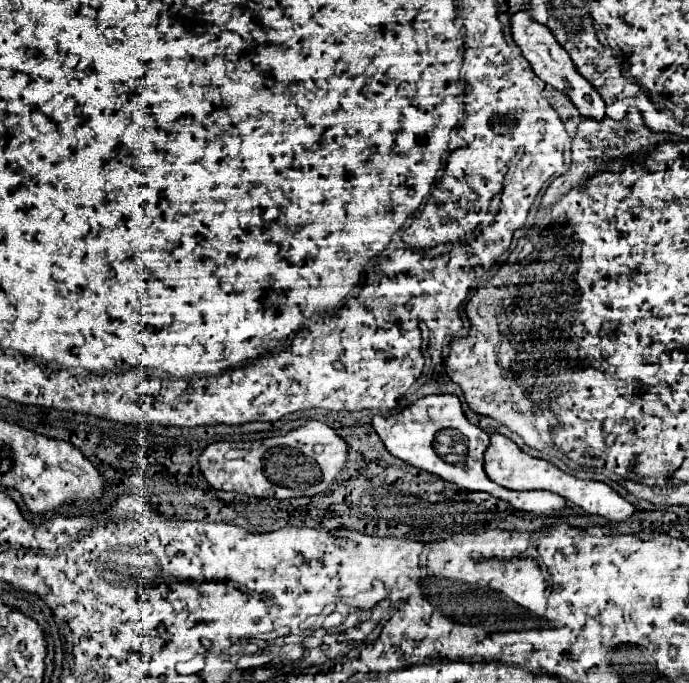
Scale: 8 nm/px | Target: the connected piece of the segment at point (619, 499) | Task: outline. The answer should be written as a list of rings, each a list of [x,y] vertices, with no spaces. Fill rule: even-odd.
[[[499,432],[491,434],[491,444],[489,444],[487,456],[485,456],[485,472],[495,484],[499,484],[503,488],[555,492],[555,494],[563,496],[567,502],[583,508],[585,512],[603,516],[611,522],[623,522],[635,514],[635,506],[631,502],[627,502],[623,496],[619,496],[611,486],[607,486],[603,482],[595,482],[595,480],[579,480],[575,476],[569,476],[563,470],[559,470],[557,466],[553,466],[551,462],[525,454],[511,438],[507,438]]]

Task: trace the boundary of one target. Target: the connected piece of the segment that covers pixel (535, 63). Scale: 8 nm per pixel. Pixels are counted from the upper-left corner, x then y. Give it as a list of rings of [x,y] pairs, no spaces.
[[[517,12],[511,18],[511,32],[513,32],[513,40],[517,42],[517,46],[521,48],[523,56],[529,60],[533,72],[549,86],[553,86],[555,90],[567,94],[571,98],[571,102],[575,104],[575,108],[579,110],[579,114],[583,118],[591,118],[591,120],[603,120],[605,118],[605,104],[601,100],[601,96],[597,94],[597,90],[591,86],[591,82],[587,82],[577,68],[573,66],[571,58],[567,56],[567,52],[559,46],[559,42],[551,36],[551,32],[535,22],[531,16],[527,16],[525,12]]]

